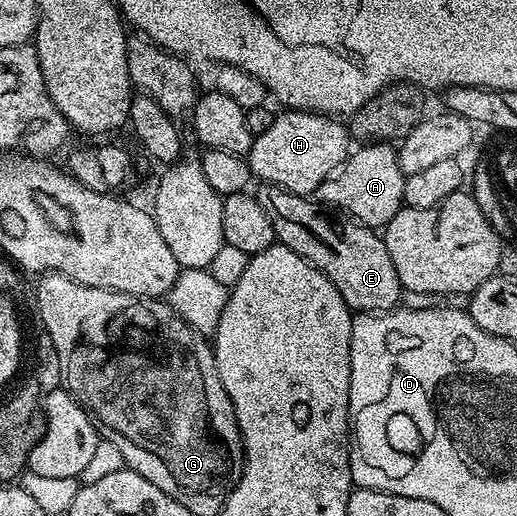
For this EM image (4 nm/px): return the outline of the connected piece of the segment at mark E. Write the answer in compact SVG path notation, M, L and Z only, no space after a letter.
M261 183L256 187L257 202L259 207L263 207L263 211L267 211L267 219L271 219L274 238L291 251L295 251L295 255L299 255L304 261L310 261L331 282L335 291L343 295L350 310L357 313L383 313L394 308L402 300L403 290L399 283L399 275L395 275L395 263L391 263L385 238L376 228L363 225L348 215L332 217L331 214L324 213L329 211L322 208L316 200L300 193L292 193L278 185Z

